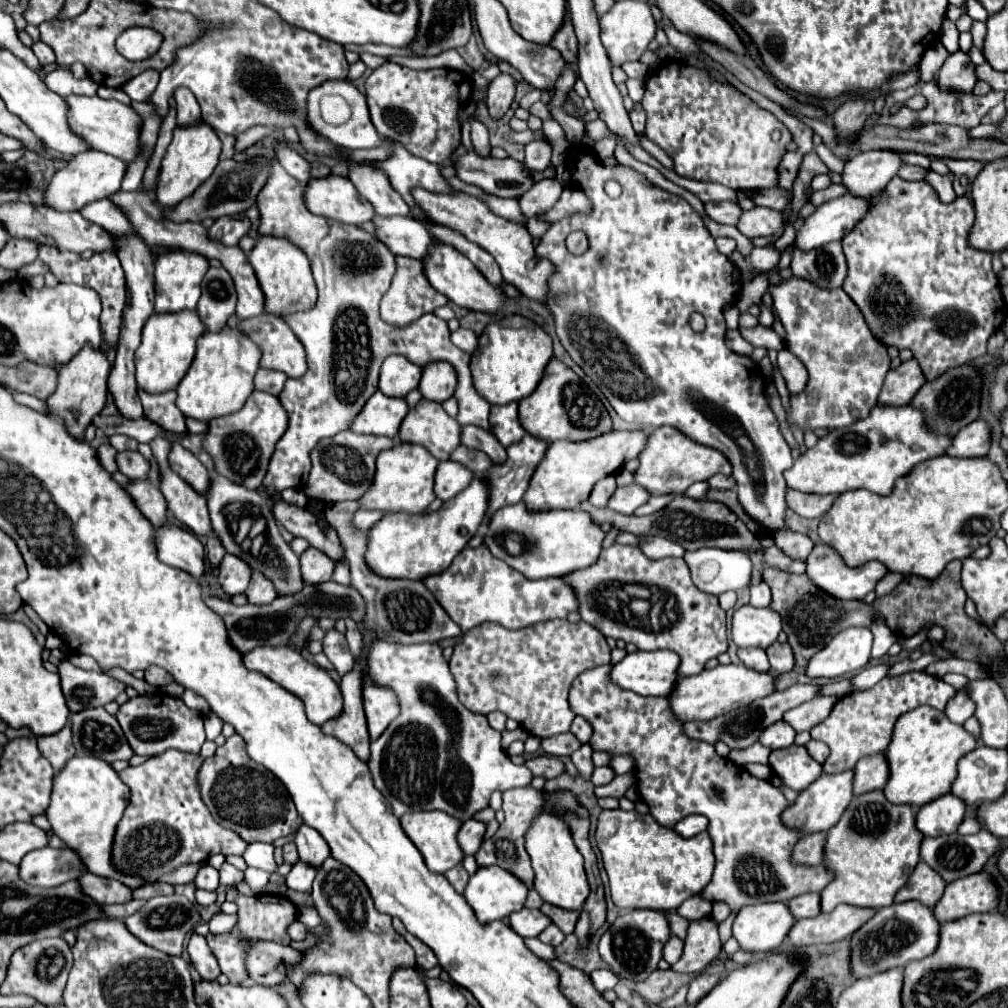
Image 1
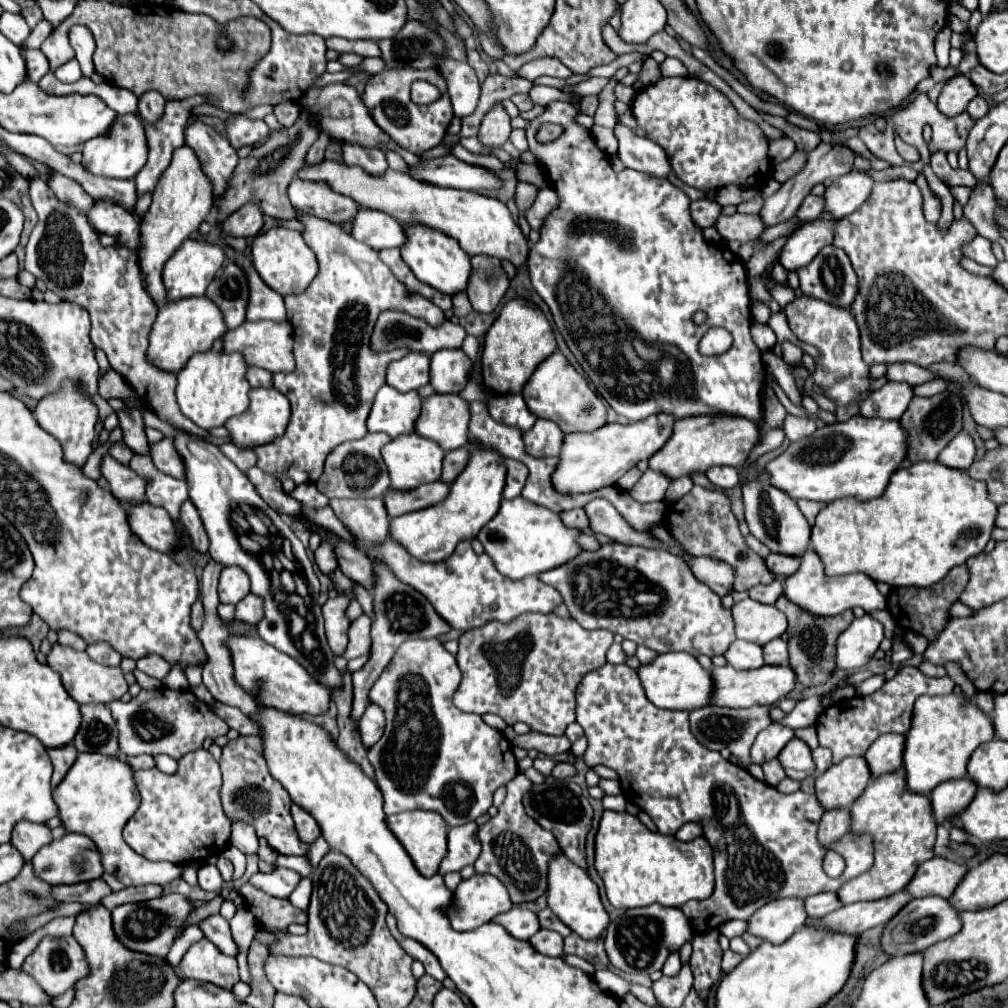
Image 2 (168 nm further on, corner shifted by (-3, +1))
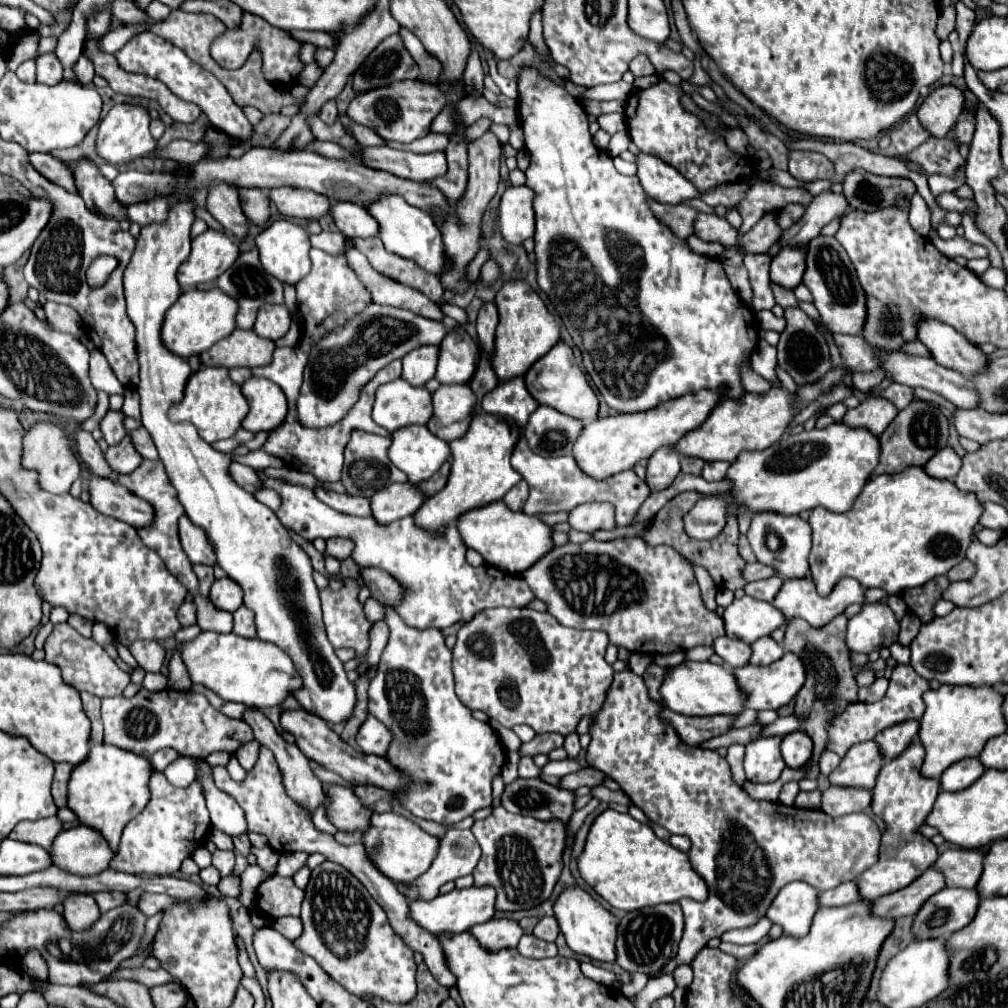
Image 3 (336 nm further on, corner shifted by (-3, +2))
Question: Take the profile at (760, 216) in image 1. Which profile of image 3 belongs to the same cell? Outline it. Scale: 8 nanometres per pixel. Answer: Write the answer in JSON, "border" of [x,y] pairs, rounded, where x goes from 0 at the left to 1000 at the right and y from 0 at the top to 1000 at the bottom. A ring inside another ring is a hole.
{"border":[[[693,211],[693,215],[689,217],[689,233],[699,239],[711,239],[719,245],[729,243],[733,237],[733,229],[719,215],[713,215],[709,211]]]}

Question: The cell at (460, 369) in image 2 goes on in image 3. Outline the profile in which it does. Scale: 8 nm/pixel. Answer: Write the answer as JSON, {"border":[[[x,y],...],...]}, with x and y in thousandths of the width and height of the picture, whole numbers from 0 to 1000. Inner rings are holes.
{"border":[[[453,324],[441,332],[436,342],[436,360],[432,376],[438,382],[465,380],[475,358],[475,344],[469,340],[459,324]]]}

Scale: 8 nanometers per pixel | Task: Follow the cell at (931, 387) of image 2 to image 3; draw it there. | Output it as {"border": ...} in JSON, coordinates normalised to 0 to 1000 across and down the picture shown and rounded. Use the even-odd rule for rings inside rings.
{"border":[[[884,380],[884,384],[880,384],[878,388],[874,388],[874,390],[870,390],[870,392],[878,392],[878,394],[882,394],[884,398],[888,398],[888,400],[890,400],[890,402],[888,402],[890,406],[898,406],[898,404],[908,396],[906,386],[894,382],[894,380]]]}

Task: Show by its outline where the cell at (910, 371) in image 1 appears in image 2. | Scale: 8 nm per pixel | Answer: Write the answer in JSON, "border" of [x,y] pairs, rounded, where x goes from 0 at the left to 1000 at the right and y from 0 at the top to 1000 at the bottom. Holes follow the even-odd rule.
{"border":[[[880,379],[860,397],[854,399],[852,411],[856,415],[878,415],[878,417],[892,417],[906,395],[906,383]]]}

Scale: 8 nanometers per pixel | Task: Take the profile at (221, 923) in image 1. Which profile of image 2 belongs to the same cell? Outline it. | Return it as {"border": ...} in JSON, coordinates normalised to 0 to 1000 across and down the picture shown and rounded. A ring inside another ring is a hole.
{"border":[[[245,901],[235,903],[233,911],[229,913],[229,925],[231,925],[231,933],[235,937],[235,956],[237,956],[237,968],[243,976],[249,976],[249,966],[247,966],[247,958],[245,958],[245,940],[255,925],[255,913],[251,911],[251,907]]]}

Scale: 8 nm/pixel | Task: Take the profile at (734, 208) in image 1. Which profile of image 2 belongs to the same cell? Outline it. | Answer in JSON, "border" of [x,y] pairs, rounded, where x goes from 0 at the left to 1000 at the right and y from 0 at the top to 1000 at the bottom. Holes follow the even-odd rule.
{"border":[[[689,198],[686,200],[686,216],[693,226],[703,226],[715,212],[715,204],[707,198]]]}

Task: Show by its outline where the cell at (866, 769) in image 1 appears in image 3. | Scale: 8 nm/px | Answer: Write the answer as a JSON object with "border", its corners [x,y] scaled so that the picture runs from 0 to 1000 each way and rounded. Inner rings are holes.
{"border":[[[896,715],[892,719],[886,719],[878,725],[874,725],[868,731],[868,737],[874,743],[876,753],[884,755],[886,751],[894,749],[894,745],[898,745],[906,737],[910,725],[912,725],[912,715]]]}

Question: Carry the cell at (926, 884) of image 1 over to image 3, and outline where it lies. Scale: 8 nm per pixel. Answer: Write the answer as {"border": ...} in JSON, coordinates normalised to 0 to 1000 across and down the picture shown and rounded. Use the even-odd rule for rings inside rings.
{"border":[[[943,842],[932,848],[926,862],[936,866],[939,880],[965,882],[975,864],[975,848],[959,842]]]}

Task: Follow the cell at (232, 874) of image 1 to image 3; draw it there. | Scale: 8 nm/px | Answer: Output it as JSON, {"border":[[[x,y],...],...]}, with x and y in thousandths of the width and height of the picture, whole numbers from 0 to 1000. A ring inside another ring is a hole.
{"border":[[[215,842],[215,844],[211,846],[211,858],[217,862],[217,866],[219,866],[221,870],[229,868],[231,858],[233,858],[233,848],[231,848],[231,844],[219,844],[219,842]]]}

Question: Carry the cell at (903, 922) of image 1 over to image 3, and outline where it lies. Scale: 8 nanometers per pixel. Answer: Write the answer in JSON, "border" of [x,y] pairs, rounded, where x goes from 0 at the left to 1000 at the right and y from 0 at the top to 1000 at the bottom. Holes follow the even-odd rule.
{"border":[[[934,882],[932,886],[924,888],[908,906],[908,932],[941,930],[963,916],[969,898],[971,890],[967,882]]]}

